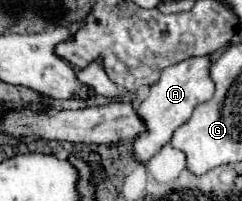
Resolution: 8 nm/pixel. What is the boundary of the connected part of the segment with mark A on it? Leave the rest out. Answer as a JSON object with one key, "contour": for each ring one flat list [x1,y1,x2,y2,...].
{"contour":[[193,57,161,71,159,81,149,87,147,99,137,107,137,115,143,121,145,131,139,133,131,143,131,155,135,161,147,163,151,157,155,157,171,141,175,129,189,121,195,105,205,103,213,97,215,85,209,79,209,63,209,57]]}

